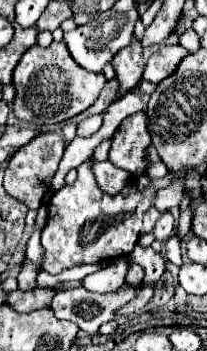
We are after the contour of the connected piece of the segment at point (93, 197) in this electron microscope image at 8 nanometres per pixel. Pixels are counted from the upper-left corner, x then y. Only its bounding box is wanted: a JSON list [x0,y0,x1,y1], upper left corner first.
[41,164,153,274]

